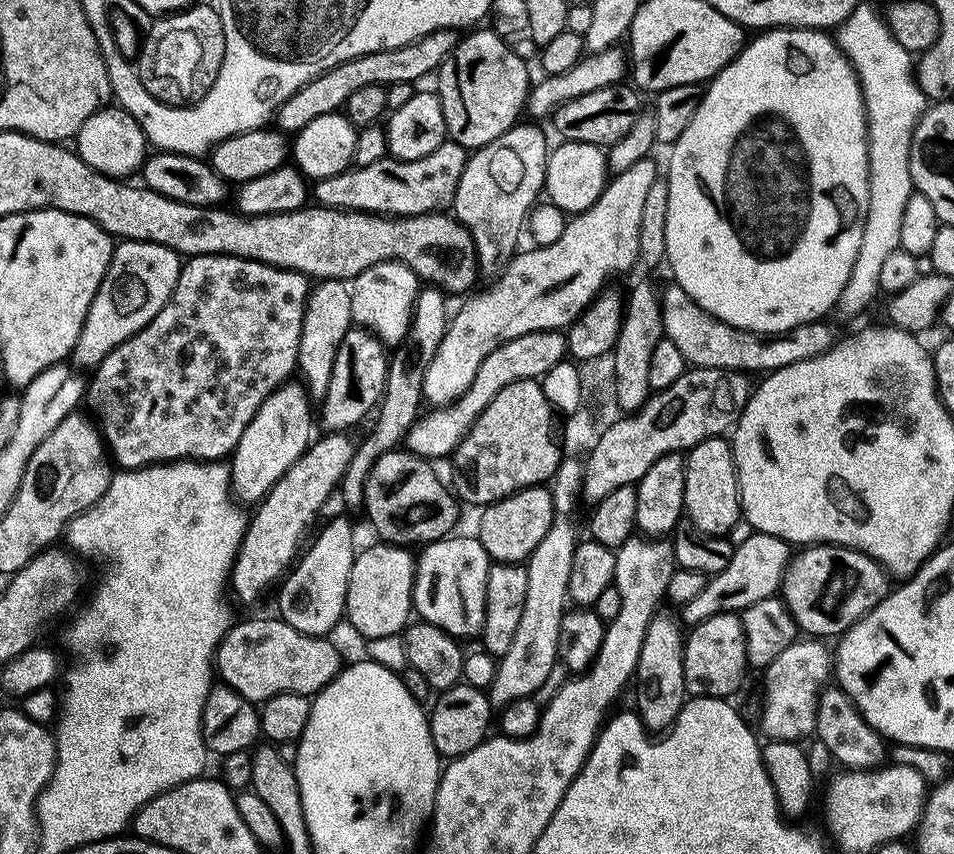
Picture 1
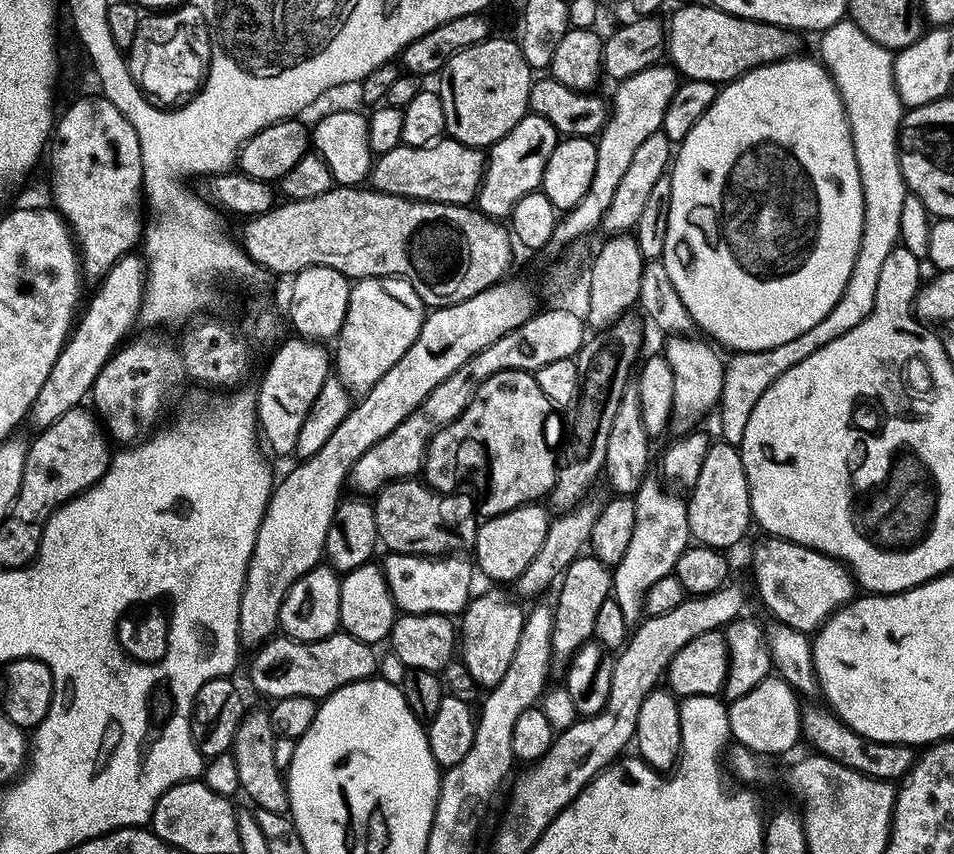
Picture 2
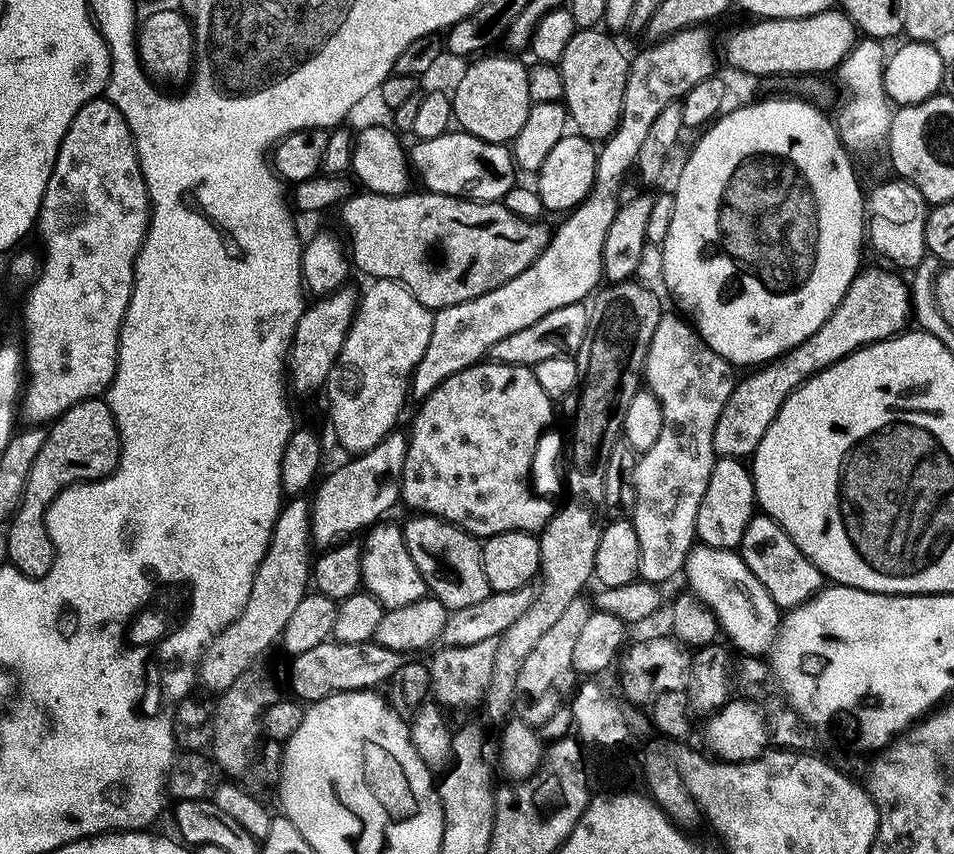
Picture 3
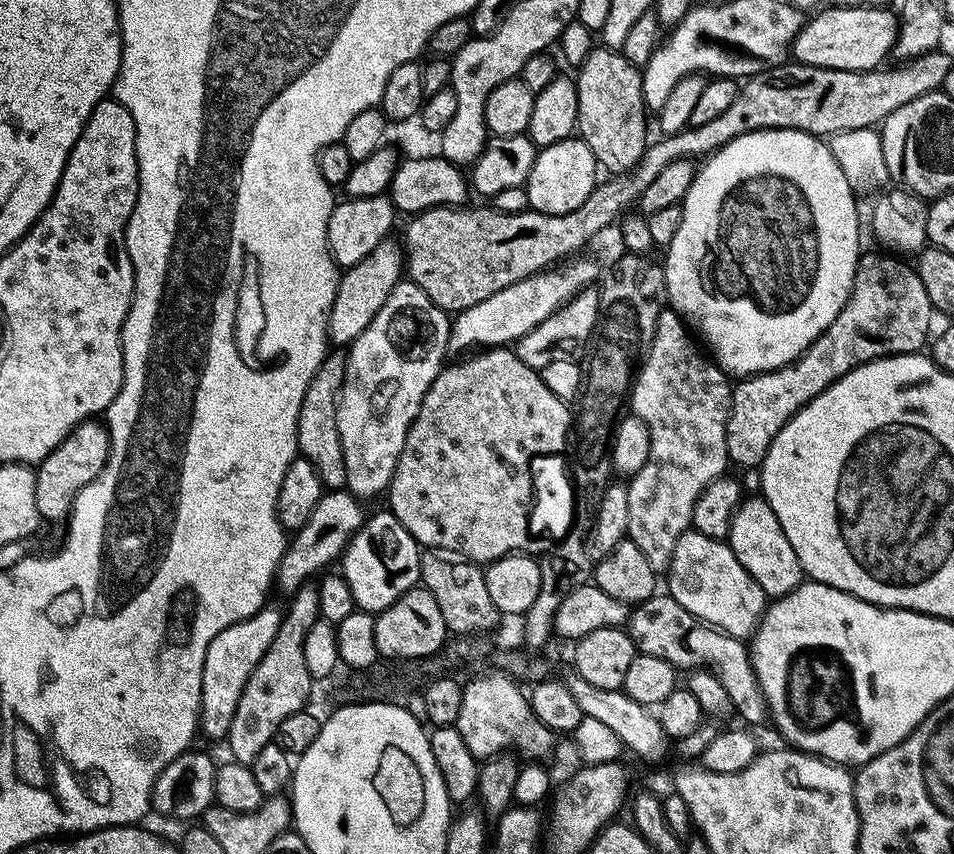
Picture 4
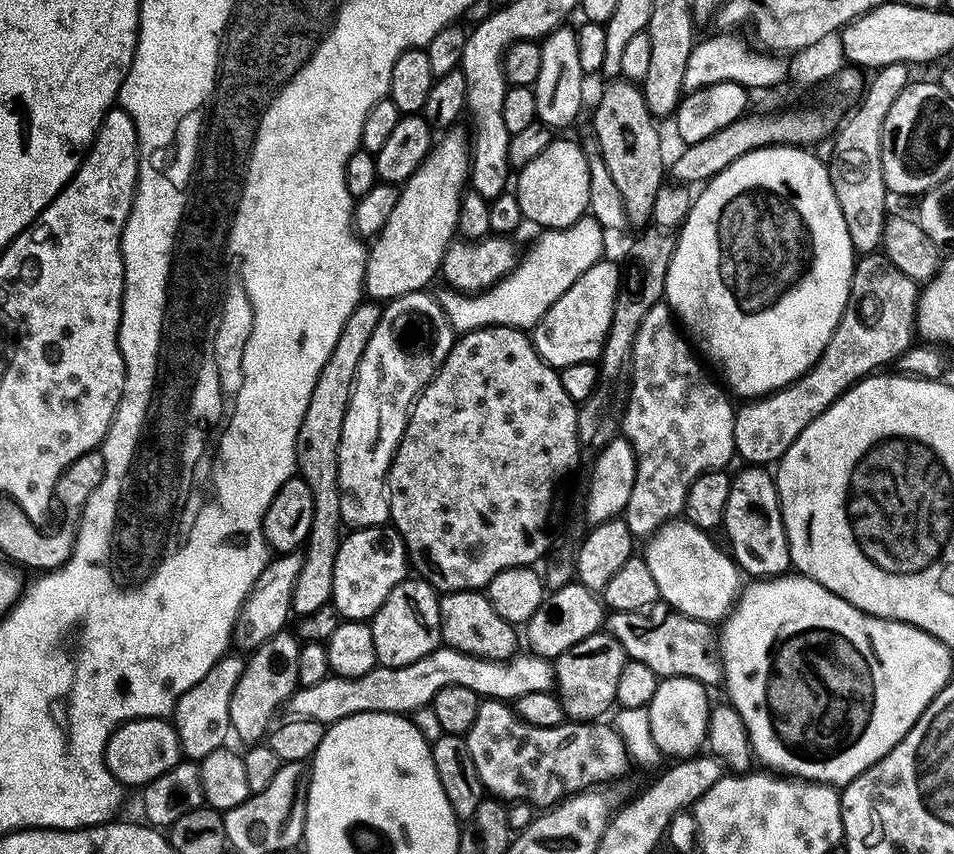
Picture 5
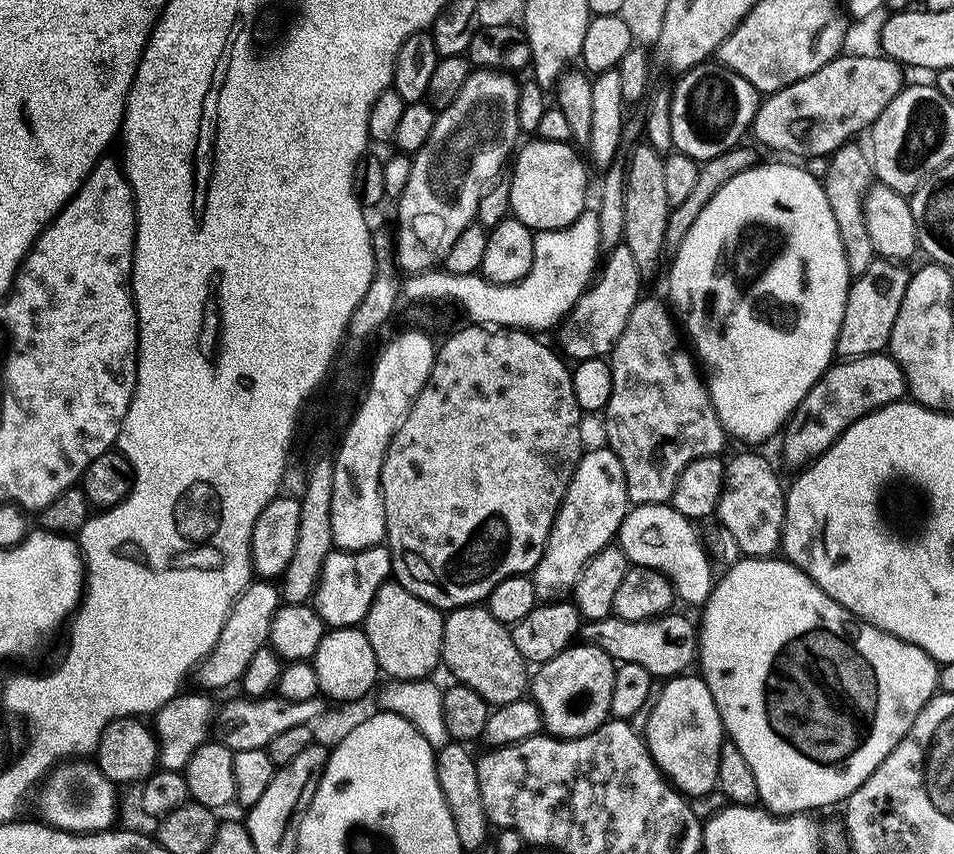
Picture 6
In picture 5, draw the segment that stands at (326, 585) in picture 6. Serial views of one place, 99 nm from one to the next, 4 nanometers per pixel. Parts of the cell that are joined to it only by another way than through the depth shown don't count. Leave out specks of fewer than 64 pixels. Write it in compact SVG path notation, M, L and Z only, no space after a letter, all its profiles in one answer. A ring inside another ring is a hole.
M391 526L382 528L361 528L352 530L341 539L340 549L338 550L338 562L334 565L334 594L332 604L341 617L348 622L371 622L386 606L390 594L399 588L410 576L410 561L408 551L404 545L404 539L400 533Z

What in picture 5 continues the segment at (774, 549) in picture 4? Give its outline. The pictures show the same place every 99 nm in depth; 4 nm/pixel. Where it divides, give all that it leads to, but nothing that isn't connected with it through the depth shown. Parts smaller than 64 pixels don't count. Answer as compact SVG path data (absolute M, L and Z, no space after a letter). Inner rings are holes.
M748 466L743 470L745 472L735 473L732 481L723 526L723 531L728 532L728 540L732 543L731 555L739 564L741 573L748 575L749 572L757 581L789 575L793 567L792 551L788 548L775 475L760 466Z

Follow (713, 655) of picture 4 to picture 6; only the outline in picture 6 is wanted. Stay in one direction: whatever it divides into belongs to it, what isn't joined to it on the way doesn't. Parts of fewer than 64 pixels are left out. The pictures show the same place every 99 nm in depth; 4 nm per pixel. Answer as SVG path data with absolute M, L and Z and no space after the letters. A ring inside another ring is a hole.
M669 614L657 620L640 623L626 622L613 616L600 623L585 625L582 636L587 643L596 644L600 649L606 650L616 663L642 666L655 679L669 680L689 671L699 655L697 625L695 628L688 619L676 615Z

